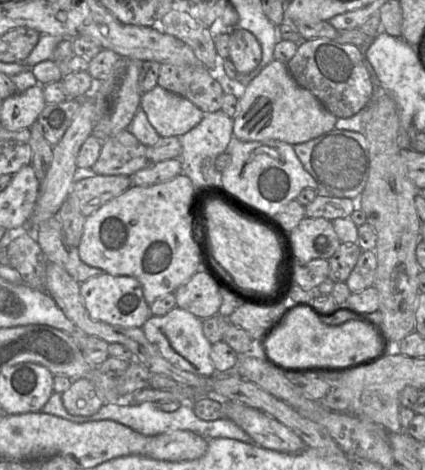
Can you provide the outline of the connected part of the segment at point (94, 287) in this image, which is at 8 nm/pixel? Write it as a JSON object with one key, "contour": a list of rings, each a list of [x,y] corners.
{"contour":[[[102,273],[80,284],[80,293],[92,319],[121,327],[142,327],[151,315],[141,283],[134,277]]]}

